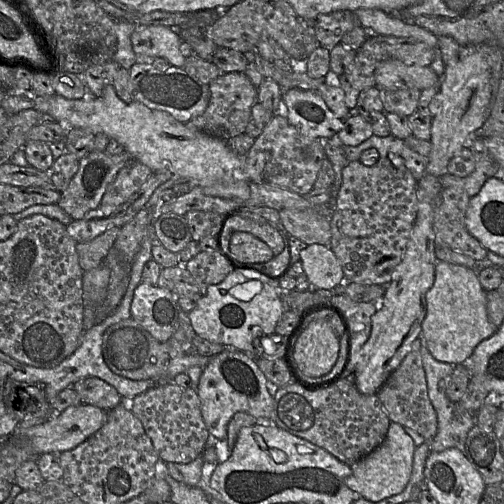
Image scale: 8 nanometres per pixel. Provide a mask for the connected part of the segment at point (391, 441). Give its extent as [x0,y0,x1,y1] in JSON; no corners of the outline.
[344,422,416,502]

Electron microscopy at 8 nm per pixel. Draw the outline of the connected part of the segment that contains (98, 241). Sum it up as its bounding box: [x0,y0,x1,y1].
[77,227,121,271]

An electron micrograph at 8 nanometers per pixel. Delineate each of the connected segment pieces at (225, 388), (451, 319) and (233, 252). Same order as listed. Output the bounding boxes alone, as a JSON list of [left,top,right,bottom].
[[196,348,274,441],[422,261,497,364],[227,232,274,265]]

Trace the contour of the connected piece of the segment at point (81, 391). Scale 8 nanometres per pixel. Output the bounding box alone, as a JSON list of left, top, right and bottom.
[72,377,122,411]

